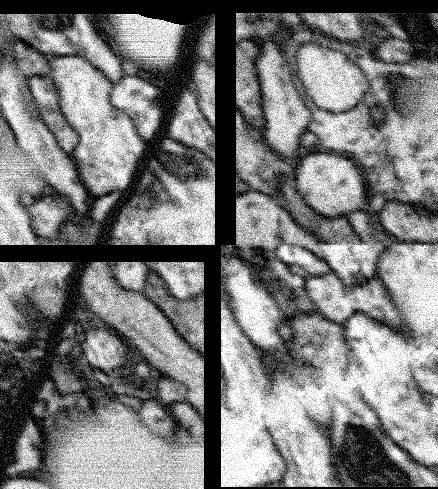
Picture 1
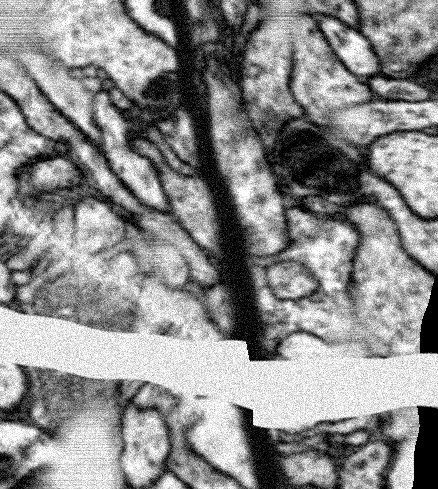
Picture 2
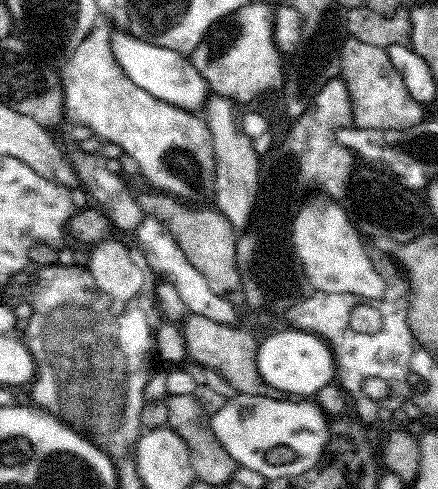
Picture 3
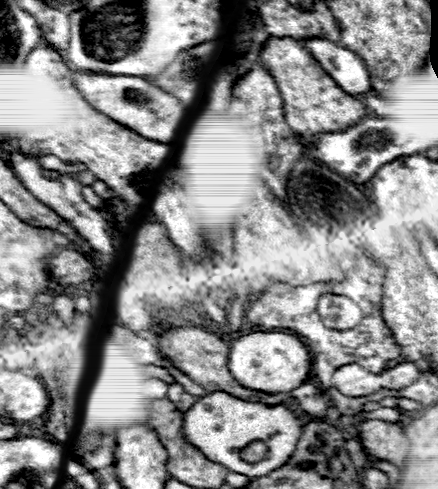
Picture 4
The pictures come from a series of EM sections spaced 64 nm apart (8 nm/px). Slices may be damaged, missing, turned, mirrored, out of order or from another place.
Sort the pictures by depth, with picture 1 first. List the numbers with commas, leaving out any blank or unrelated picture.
1, 2, 4, 3

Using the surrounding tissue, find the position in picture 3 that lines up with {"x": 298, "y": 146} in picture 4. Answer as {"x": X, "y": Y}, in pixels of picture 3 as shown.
{"x": 361, "y": 146}

